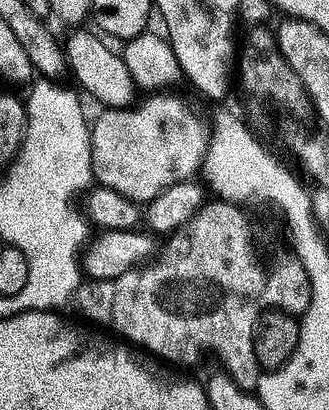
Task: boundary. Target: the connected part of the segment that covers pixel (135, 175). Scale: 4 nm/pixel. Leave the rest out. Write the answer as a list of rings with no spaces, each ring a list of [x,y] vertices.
[[[149,93],[144,96],[146,99],[143,100],[142,103],[137,101],[127,107],[102,110],[100,112],[102,115],[99,116],[97,120],[95,118],[92,120],[91,134],[93,136],[93,173],[96,182],[100,184],[102,188],[121,194],[123,198],[129,199],[132,203],[148,205],[155,202],[165,190],[169,190],[175,185],[192,180],[194,176],[196,176],[196,171],[206,166],[205,155],[209,152],[209,140],[211,138],[210,124],[208,127],[208,125],[205,124],[195,112],[193,112],[192,105],[189,104],[183,96],[173,94],[175,93]]]

